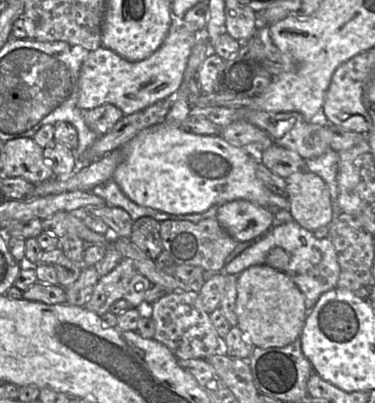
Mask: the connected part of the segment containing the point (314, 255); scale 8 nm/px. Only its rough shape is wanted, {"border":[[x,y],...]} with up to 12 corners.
{"border":[[294,220],[272,227],[227,263],[239,275],[275,247],[308,312],[337,287],[341,267],[329,237]]}

